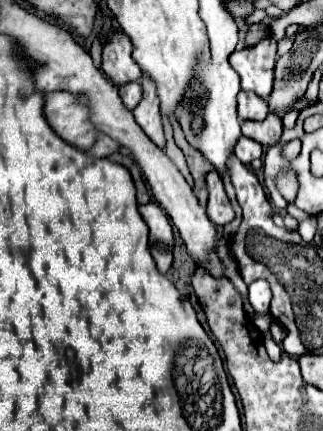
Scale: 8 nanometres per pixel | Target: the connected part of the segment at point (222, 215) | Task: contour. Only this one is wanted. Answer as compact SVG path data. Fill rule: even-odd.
M211 171L207 175L207 187L209 187L209 203L207 203L207 215L215 225L227 225L235 219L235 211L231 207L229 197L225 195L221 175L217 171Z

